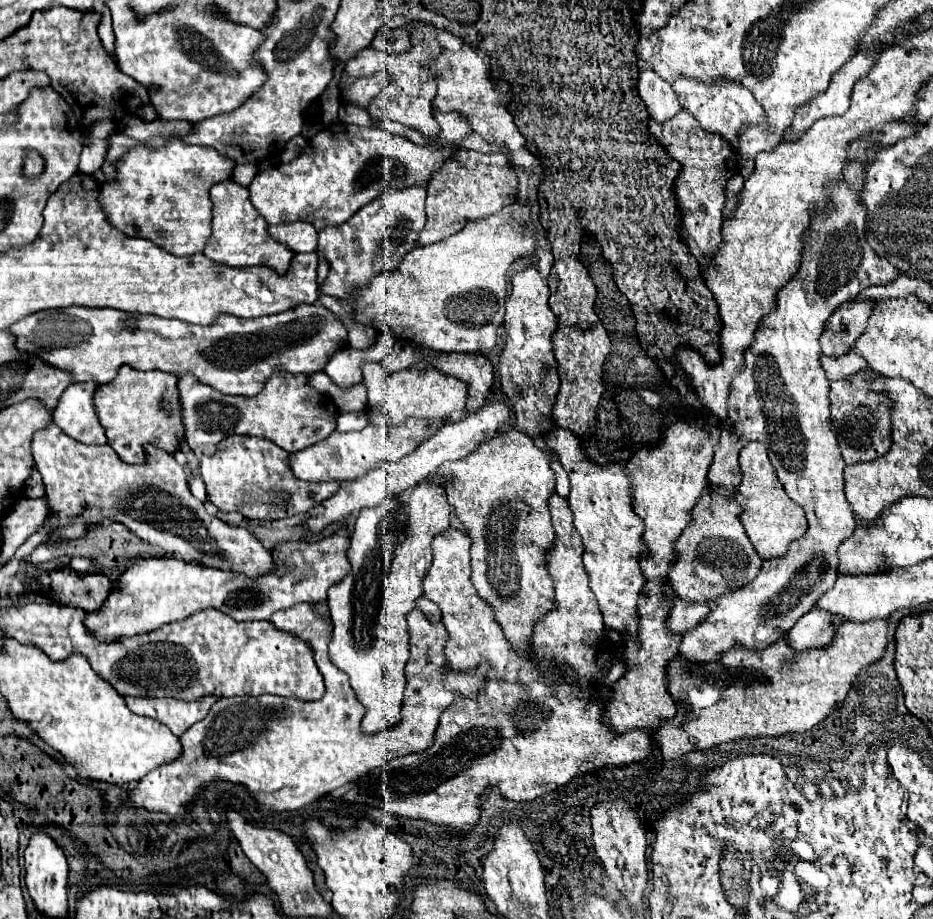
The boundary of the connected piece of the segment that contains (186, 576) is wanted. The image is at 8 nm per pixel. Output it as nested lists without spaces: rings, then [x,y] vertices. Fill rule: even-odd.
[[[341,527],[331,537],[323,537],[319,541],[299,539],[299,541],[285,541],[281,545],[275,545],[275,549],[271,551],[275,569],[261,577],[245,577],[235,571],[207,567],[207,565],[201,565],[195,561],[187,563],[187,561],[175,559],[175,557],[145,557],[145,559],[139,559],[135,565],[131,565],[119,577],[115,591],[111,591],[111,595],[107,597],[105,605],[99,611],[87,613],[85,627],[89,631],[93,631],[95,635],[99,635],[101,639],[119,639],[119,637],[127,637],[127,635],[135,635],[135,633],[149,633],[165,623],[187,619],[193,613],[209,609],[209,607],[223,611],[225,615],[233,617],[235,621],[255,621],[255,619],[269,619],[275,611],[289,609],[303,601],[319,603],[319,601],[327,599],[327,589],[331,585],[343,581],[343,577],[349,575],[349,571],[351,571],[351,565],[347,559],[349,539],[351,537],[349,537],[347,527]]]

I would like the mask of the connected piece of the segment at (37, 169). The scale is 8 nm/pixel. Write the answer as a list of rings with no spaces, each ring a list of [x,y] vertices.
[[[29,153],[25,161],[25,175],[39,175],[43,171],[43,159],[37,153]]]

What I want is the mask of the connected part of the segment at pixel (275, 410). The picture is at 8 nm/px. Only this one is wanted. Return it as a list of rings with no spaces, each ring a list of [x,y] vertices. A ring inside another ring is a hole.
[[[275,371],[259,395],[243,397],[243,395],[223,395],[199,383],[193,375],[181,375],[179,395],[183,405],[183,425],[187,445],[197,455],[213,455],[217,443],[227,435],[235,433],[255,435],[273,441],[275,445],[293,453],[315,445],[317,441],[325,439],[331,431],[335,431],[339,411],[331,397],[321,395],[315,389],[307,387],[305,377],[307,375],[289,375]]]

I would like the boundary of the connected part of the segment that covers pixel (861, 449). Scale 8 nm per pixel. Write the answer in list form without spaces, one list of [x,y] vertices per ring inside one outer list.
[[[865,369],[847,379],[831,383],[831,421],[847,465],[877,459],[891,449],[891,399],[887,399],[887,395],[875,395],[875,391],[867,391],[867,379],[871,379],[871,375],[881,373]]]

